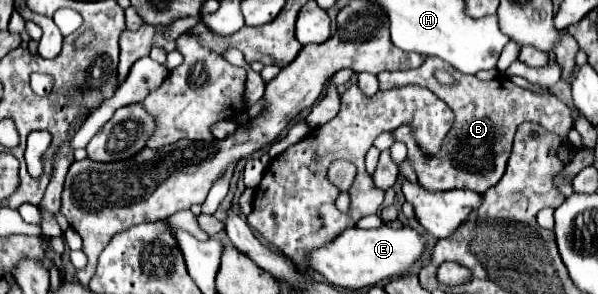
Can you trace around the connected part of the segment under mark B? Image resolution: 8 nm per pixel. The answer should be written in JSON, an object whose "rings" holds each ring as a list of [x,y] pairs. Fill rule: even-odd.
{"rings":[[[429,57],[421,67],[411,71],[385,71],[377,75],[379,91],[387,91],[407,85],[419,85],[429,87],[439,99],[447,101],[447,105],[455,111],[455,125],[445,137],[445,143],[435,157],[427,157],[421,153],[419,145],[415,143],[411,128],[402,125],[392,131],[395,141],[401,141],[407,145],[409,151],[409,163],[415,169],[415,175],[419,183],[429,191],[449,191],[449,189],[471,189],[475,193],[485,193],[489,187],[497,185],[499,179],[505,173],[505,165],[513,147],[513,135],[519,123],[523,121],[537,121],[547,131],[561,137],[563,143],[567,143],[567,133],[573,129],[573,117],[571,109],[561,103],[555,95],[537,95],[529,89],[521,89],[515,83],[511,83],[507,77],[503,79],[491,79],[481,81],[475,75],[463,75],[457,69],[451,69],[451,65],[445,65],[439,57]],[[437,69],[449,69],[455,77],[455,87],[441,87],[435,81]]]}

